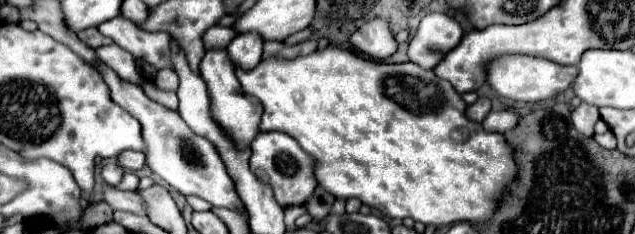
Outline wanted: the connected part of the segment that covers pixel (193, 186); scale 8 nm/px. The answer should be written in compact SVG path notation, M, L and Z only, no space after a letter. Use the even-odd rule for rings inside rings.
M100 64L100 74L104 76L112 100L122 106L126 112L130 112L140 124L142 124L142 138L144 138L144 154L146 154L146 166L164 178L172 188L176 188L184 196L198 196L212 206L224 206L224 208L242 208L242 202L236 194L234 182L228 176L224 162L216 150L216 146L206 140L204 136L198 136L190 130L190 126L178 116L178 112L172 112L164 108L162 104L150 100L142 88L134 88L132 84L126 84L124 80L118 80L118 76Z

